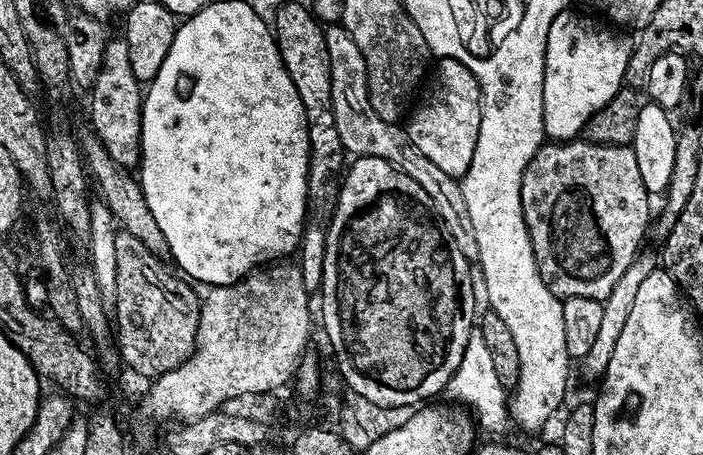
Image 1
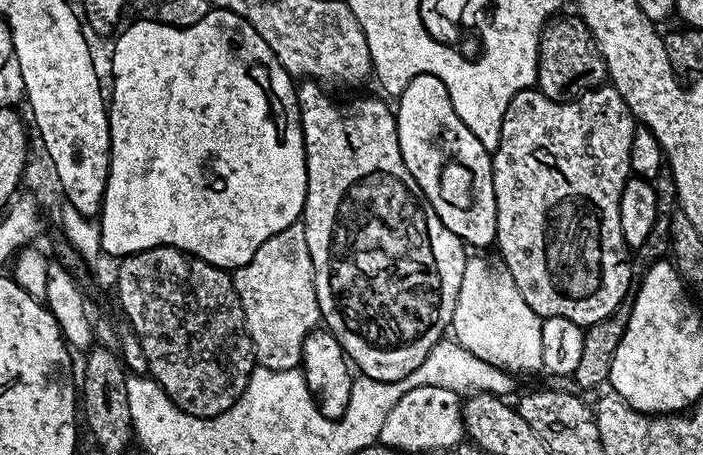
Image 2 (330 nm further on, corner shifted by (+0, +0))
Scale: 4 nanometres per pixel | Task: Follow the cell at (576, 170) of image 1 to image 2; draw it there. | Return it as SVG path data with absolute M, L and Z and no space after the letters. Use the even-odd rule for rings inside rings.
M601 86L593 88L591 92L584 92L582 95L576 97L574 100L561 102L559 100L551 100L546 98L538 90L529 90L527 92L520 92L510 102L510 106L506 106L506 114L502 118L502 130L500 131L500 144L496 147L495 152L491 153L492 157L492 181L494 182L494 198L496 199L496 238L494 241L495 247L500 247L500 256L503 267L506 269L509 276L518 286L518 290L522 294L522 298L526 298L526 306L530 306L530 310L534 310L541 318L546 316L553 316L554 318L570 318L570 322L587 326L594 322L602 322L602 318L606 318L618 305L625 303L626 297L624 296L634 284L634 276L632 280L632 268L634 269L633 261L630 259L630 249L626 238L622 238L622 218L620 217L620 199L622 198L622 190L624 184L630 179L630 142L634 138L638 124L634 119L632 111L626 106L624 99L618 94L618 90L611 86Z

